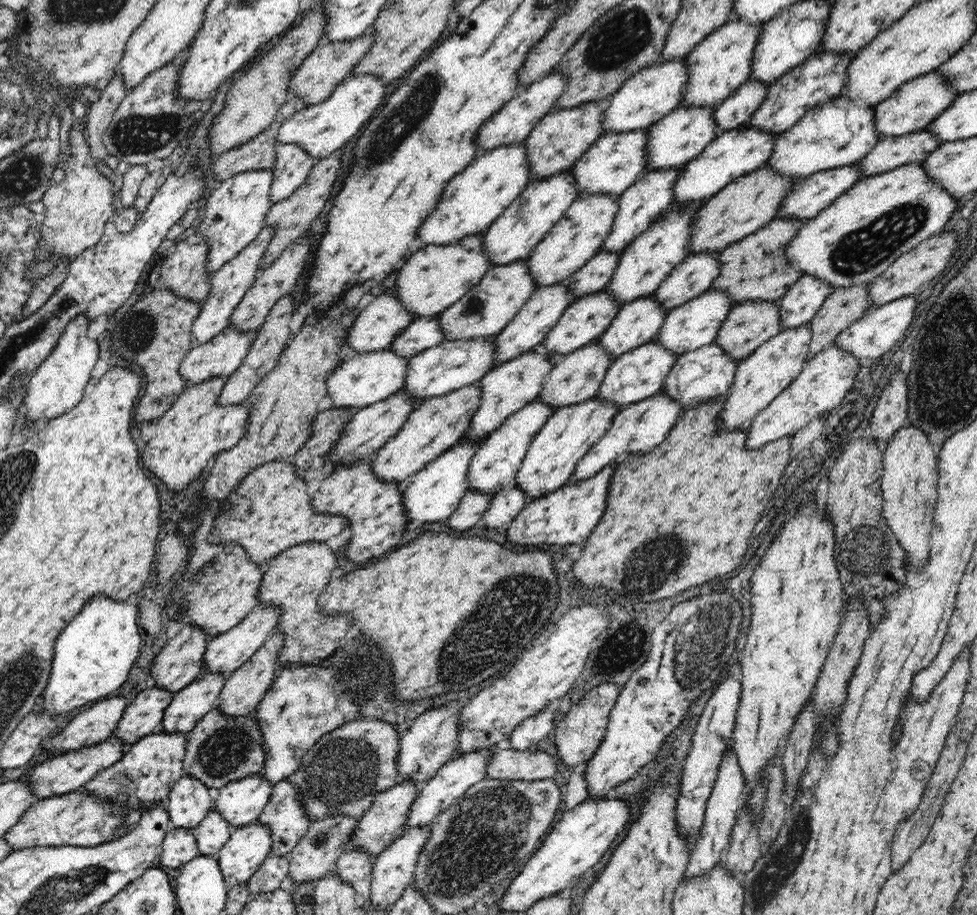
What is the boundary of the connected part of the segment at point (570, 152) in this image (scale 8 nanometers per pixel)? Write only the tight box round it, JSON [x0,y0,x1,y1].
[524,100,607,181]

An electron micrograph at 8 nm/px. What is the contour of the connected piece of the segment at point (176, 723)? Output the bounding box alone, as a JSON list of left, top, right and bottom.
[162,671,226,734]

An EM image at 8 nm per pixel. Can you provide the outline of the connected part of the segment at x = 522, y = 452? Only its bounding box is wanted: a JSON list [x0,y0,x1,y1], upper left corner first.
[468,398,554,494]

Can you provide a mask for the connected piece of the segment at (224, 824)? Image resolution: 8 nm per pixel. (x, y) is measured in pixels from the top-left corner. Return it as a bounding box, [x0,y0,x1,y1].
[194,808,233,856]

